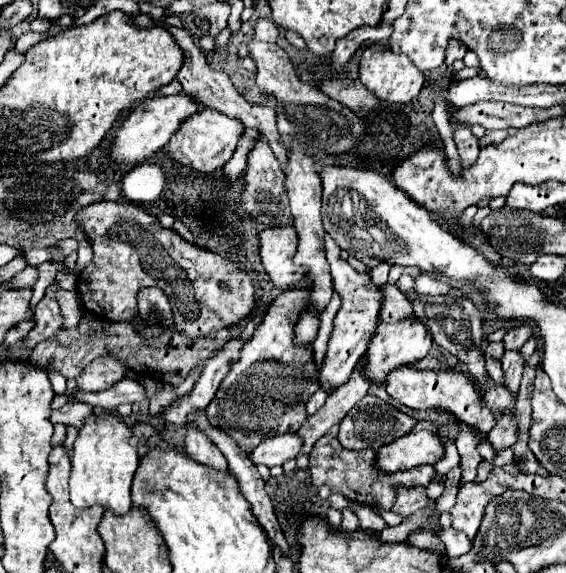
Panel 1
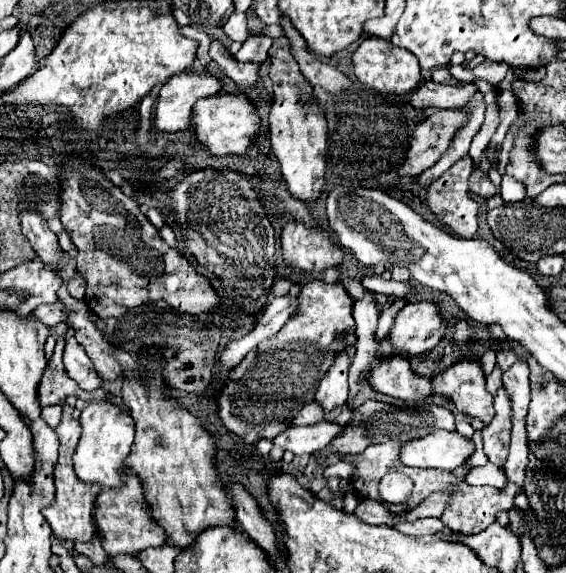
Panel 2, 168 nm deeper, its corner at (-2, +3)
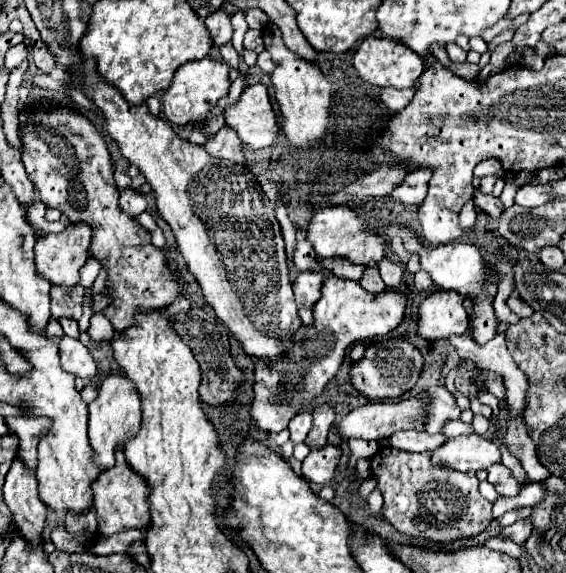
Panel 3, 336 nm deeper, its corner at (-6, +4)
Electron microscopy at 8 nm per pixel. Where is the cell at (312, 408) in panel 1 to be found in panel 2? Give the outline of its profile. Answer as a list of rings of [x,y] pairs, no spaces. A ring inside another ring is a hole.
[[[307,403],[291,421],[291,425],[315,425],[319,421],[325,419],[325,413],[323,413],[323,407],[319,403]]]

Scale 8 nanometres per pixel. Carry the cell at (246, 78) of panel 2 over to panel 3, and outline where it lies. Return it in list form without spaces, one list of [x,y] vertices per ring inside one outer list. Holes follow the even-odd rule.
[[[221,8],[219,12],[213,12],[209,18],[205,18],[205,26],[211,32],[213,38],[213,48],[221,48],[223,44],[227,44],[231,40],[231,18],[225,14],[225,10]]]

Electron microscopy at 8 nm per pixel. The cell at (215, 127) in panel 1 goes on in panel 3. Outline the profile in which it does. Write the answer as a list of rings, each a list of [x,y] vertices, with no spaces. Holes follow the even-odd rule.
[[[253,84],[253,86],[247,86],[243,90],[243,94],[239,96],[239,102],[233,104],[233,106],[227,106],[225,108],[225,122],[229,128],[233,128],[239,136],[239,140],[245,144],[245,146],[251,146],[251,148],[267,148],[271,146],[275,140],[277,140],[277,134],[279,134],[279,124],[275,120],[275,114],[273,114],[273,108],[271,108],[271,102],[269,102],[269,96],[267,96],[267,88],[265,84]]]

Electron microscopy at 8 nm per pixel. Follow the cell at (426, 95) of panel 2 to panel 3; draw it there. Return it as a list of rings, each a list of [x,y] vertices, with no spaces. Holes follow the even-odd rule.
[[[411,86],[411,88],[405,88],[405,90],[395,90],[395,88],[383,88],[381,90],[381,100],[393,110],[393,112],[401,112],[409,102],[411,98],[415,96],[417,88]]]

